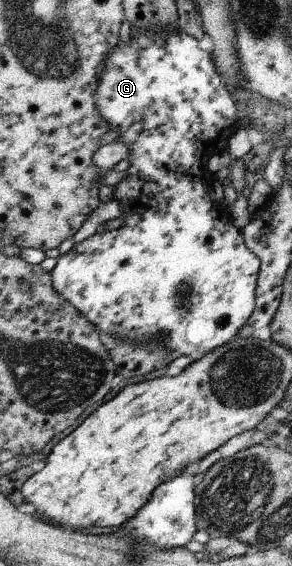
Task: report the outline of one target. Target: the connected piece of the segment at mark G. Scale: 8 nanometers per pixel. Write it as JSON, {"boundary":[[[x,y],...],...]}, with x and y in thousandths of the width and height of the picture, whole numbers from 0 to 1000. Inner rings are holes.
{"boundary":[[[606,44],[586,57],[449,57],[442,53],[442,71],[432,80],[401,78],[373,88],[373,95],[353,106],[353,124],[332,138],[332,155],[318,163],[318,180],[332,189],[332,201],[360,212],[366,230],[404,235],[394,251],[414,251],[442,261],[435,276],[438,297],[435,307],[401,325],[384,330],[384,353],[394,353],[408,364],[418,387],[418,398],[408,403],[325,410],[277,428],[250,431],[223,449],[192,454],[192,466],[168,481],[178,488],[182,512],[223,530],[312,576],[318,583],[353,587],[380,597],[414,597],[435,604],[510,604],[524,597],[551,597],[551,608],[565,622],[592,629],[647,629],[658,634],[678,634],[747,611],[764,611],[771,604],[808,599],[805,590],[818,580],[839,576],[839,569],[860,551],[873,527],[866,527],[887,459],[839,435],[822,405],[798,401],[784,382],[771,375],[760,360],[729,360],[709,350],[709,337],[719,334],[719,322],[740,313],[705,297],[705,286],[723,276],[771,269],[777,265],[781,244],[808,231],[818,219],[815,193],[818,189],[791,173],[788,163],[774,150],[764,148],[757,136],[729,117],[719,95],[688,88],[675,78],[675,67],[613,55]]]}

